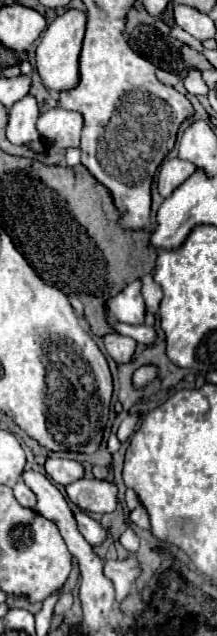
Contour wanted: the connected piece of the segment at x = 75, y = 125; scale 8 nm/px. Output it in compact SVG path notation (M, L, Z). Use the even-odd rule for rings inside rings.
M53 108L45 114L39 116L37 130L43 138L53 142L55 146L69 148L69 146L79 146L79 132L83 128L81 114L63 110L63 108Z

